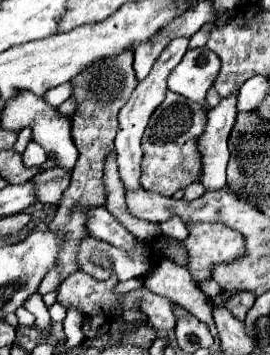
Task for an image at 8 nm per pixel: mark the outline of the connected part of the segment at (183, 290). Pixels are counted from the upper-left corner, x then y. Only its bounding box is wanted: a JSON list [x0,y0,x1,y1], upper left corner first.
[144,260,218,338]

